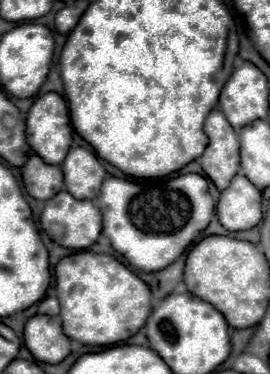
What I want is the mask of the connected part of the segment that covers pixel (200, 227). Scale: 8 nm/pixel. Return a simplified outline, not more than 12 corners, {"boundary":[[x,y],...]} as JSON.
{"boundary":[[202,175],[108,177],[104,235],[142,271],[174,263],[208,227]]}

